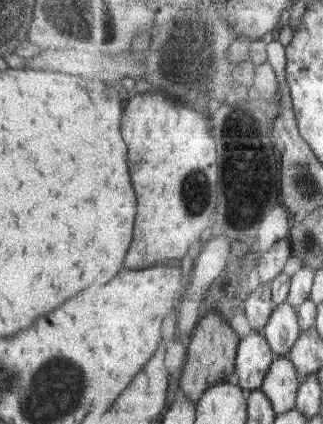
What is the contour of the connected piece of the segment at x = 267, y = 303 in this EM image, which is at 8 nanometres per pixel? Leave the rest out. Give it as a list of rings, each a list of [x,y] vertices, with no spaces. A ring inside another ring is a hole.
[[[262,284],[250,293],[244,305],[250,324],[258,331],[264,331],[279,306],[274,299],[273,288],[269,284]]]

